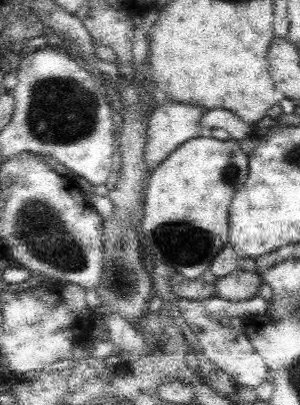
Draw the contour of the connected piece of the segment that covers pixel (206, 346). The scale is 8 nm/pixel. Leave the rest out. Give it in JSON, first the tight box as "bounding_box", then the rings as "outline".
{"bounding_box":[167,297,268,389],"outline":[[[176,297],[172,305],[167,304],[172,309],[179,309],[192,332],[197,334],[200,340],[198,347],[200,355],[210,359],[215,368],[224,370],[234,384],[255,389],[268,379],[268,367],[265,365],[265,361],[255,352],[250,338],[246,336],[243,330],[220,325],[219,321],[210,316],[202,301]]]}

